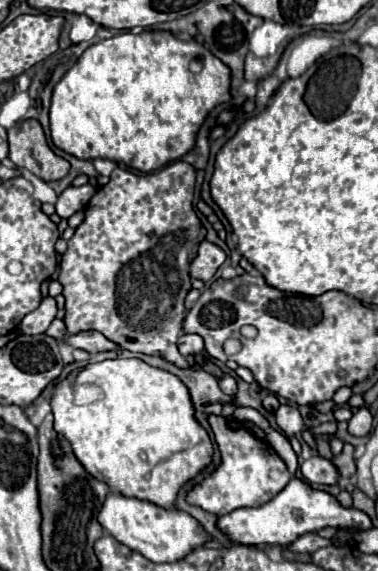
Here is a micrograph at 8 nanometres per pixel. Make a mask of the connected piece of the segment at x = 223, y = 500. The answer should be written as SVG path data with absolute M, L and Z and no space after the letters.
M222 408L220 416L210 414L208 424L214 432L214 440L220 450L220 464L212 470L200 484L196 484L188 494L186 502L192 506L200 506L206 512L216 516L224 516L236 508L244 506L262 506L272 500L284 486L290 482L290 472L284 460L276 454L274 448L264 438L258 438L246 428L230 428L232 408Z

